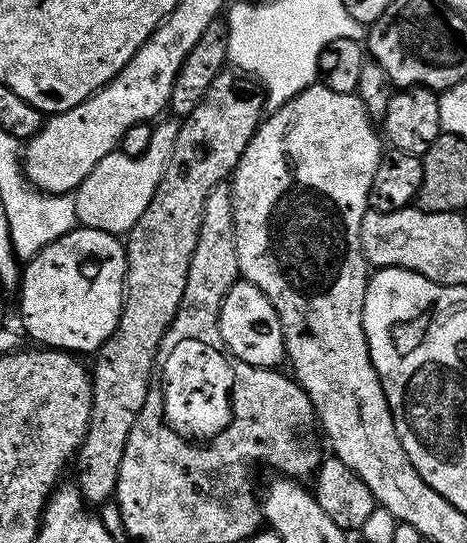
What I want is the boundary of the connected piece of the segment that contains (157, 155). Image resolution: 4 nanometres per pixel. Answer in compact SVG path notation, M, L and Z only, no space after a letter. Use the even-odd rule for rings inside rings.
M158 122L153 127L151 145L141 155L125 155L120 149L113 151L77 187L73 200L78 224L82 227L99 229L112 235L124 236L143 217L163 173L167 161L175 149L178 124Z

